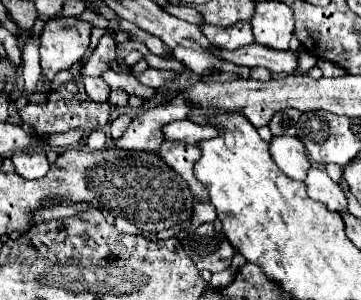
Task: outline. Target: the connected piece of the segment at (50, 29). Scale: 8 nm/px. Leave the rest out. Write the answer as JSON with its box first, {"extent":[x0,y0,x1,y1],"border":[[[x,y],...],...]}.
{"extent":[40,18,92,82],"border":[[[78,18],[48,20],[40,36],[42,74],[52,82],[62,70],[70,70],[74,62],[86,56],[92,26]]]}

